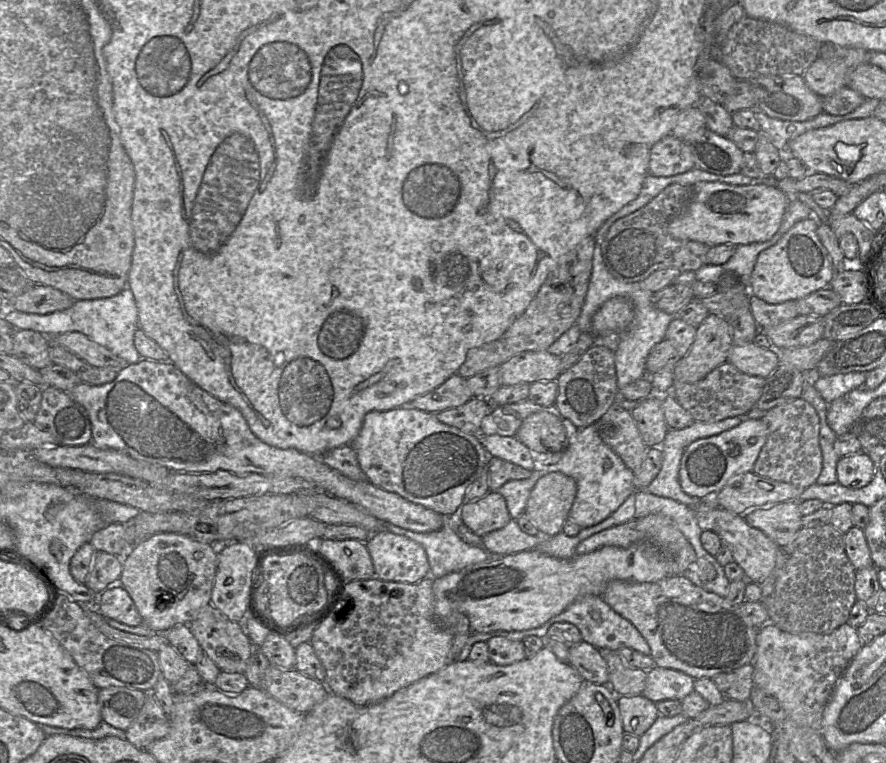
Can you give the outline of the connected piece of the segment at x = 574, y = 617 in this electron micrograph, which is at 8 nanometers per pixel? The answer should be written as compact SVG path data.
M587 595L577 599L569 607L567 607L562 613L557 616L554 616L548 620L545 624L538 628L524 630L524 631L494 631L488 633L478 633L473 634L469 637L467 643L461 650L457 660L465 661L469 660L469 654L473 645L477 642L484 641L487 642L493 637L506 637L514 641L522 641L525 637L528 636L537 636L545 639L548 637L548 630L554 623L568 622L580 630L582 641L587 642L599 650L612 650L618 651L621 648L631 648L637 650L638 652L650 655L650 647L637 630L637 628L627 619L623 618L621 615L616 613L603 599L601 596Z

